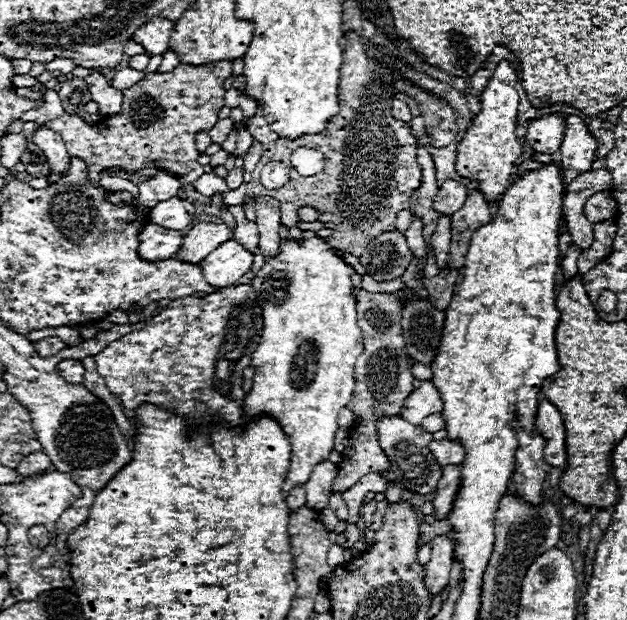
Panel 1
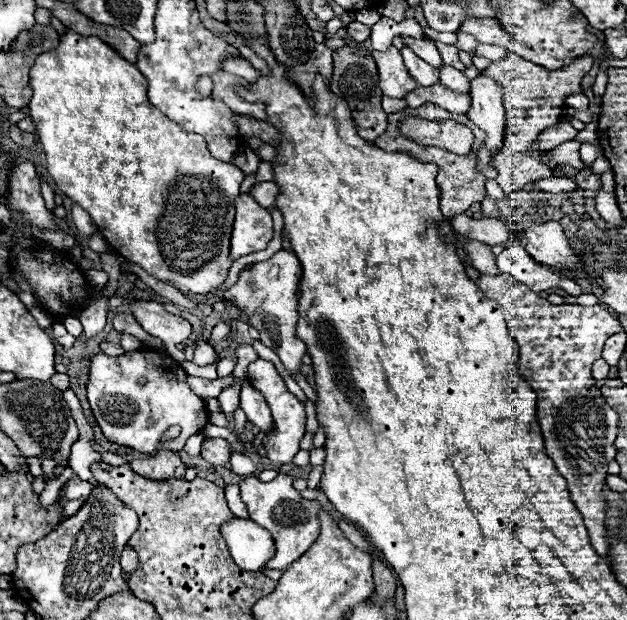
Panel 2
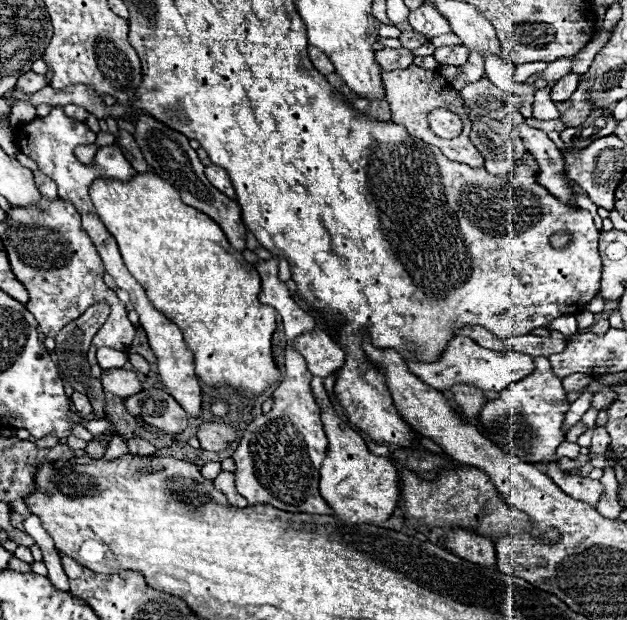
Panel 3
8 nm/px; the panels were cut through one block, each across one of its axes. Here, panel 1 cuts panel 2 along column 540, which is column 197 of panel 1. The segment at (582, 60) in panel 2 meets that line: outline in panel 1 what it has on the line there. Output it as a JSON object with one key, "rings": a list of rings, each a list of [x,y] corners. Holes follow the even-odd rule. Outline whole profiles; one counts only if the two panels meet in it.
{"rings":[[[180,62],[174,68],[174,72],[148,74],[142,82],[124,90],[122,114],[116,114],[114,118],[104,118],[100,124],[88,126],[78,116],[62,114],[60,118],[50,120],[44,126],[62,134],[62,140],[66,142],[66,148],[70,150],[70,154],[86,162],[88,180],[92,184],[96,184],[96,176],[104,168],[124,168],[128,172],[142,170],[142,168],[168,168],[168,172],[178,174],[180,178],[184,178],[184,182],[192,184],[204,174],[202,166],[196,162],[200,152],[194,148],[194,136],[202,130],[210,130],[218,122],[218,112],[224,106],[222,84],[230,76],[232,76],[230,62],[214,62],[214,66],[190,66]]]}

